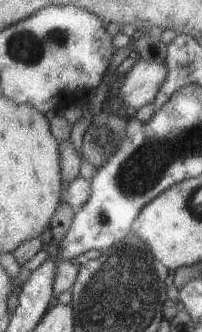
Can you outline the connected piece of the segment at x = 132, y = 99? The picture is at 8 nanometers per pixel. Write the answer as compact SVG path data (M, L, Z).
M136 57L135 65L122 76L115 93L125 108L138 110L154 100L167 73L165 64L147 63Z

